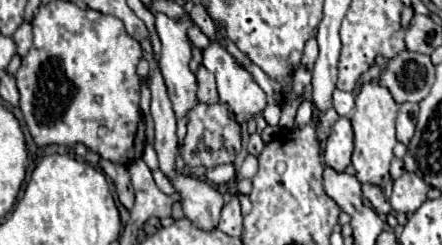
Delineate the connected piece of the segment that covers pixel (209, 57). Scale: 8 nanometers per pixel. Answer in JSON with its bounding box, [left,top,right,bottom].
[203,44,267,122]

